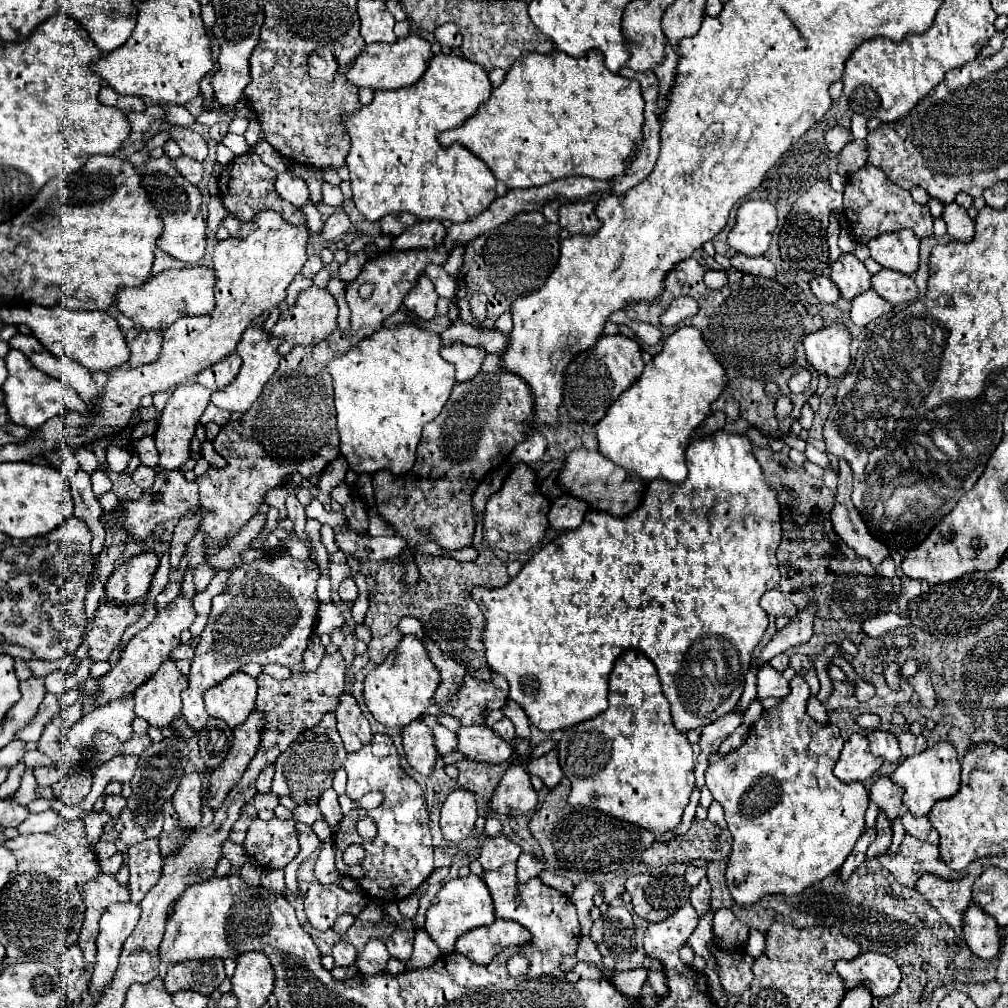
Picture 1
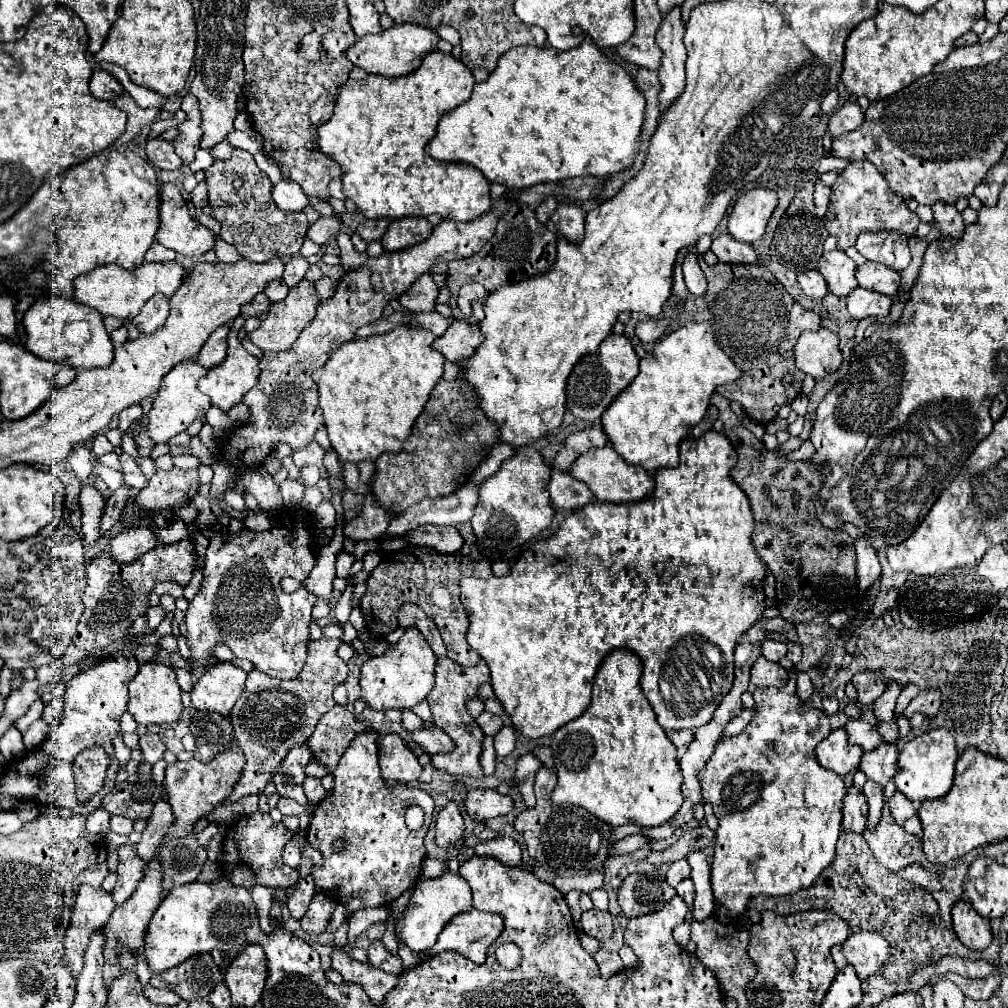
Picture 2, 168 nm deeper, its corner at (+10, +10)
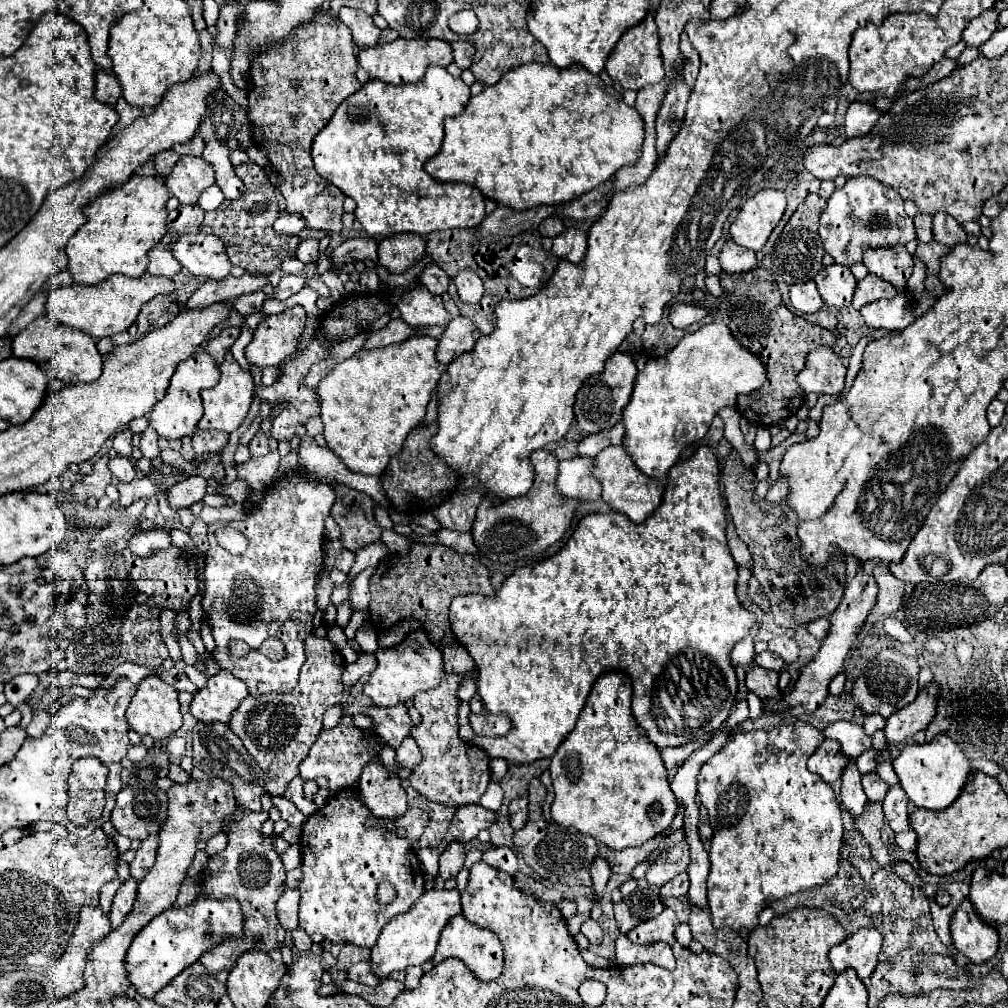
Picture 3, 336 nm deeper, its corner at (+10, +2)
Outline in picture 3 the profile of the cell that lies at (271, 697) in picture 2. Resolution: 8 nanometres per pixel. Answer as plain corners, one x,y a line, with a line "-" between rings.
310,634
306,638
306,662
300,670
300,680
294,692
288,694
258,694
248,696
230,720
230,730
242,740
252,760
266,774
264,792
282,796
290,780
298,774
298,764
308,756
310,746
322,730
322,714
326,708
342,702
342,668
344,658
340,650
328,640

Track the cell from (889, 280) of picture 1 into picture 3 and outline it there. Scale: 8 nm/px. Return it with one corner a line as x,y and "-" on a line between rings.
868,274
866,278
862,278
858,282
852,306
858,310
864,304
876,302
876,300
882,300
882,298
894,298
896,294
898,294
898,290
890,282
884,282
882,278
878,278
874,274

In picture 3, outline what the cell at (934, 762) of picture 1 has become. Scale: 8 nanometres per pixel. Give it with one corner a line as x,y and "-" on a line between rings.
938,734
932,742
926,744
904,746
900,756
892,760
892,766
894,772
898,774
902,790
910,798
910,804
926,810
944,810
946,806
950,806
962,792
970,773
981,771
989,776
996,776
1001,771
1001,768
991,760
968,760
964,752
958,748
958,744
946,734

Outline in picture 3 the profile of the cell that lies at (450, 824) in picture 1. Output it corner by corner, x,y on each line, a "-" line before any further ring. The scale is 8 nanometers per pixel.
456,840
450,842
440,856
440,876
444,880
454,878
464,864
464,856
466,856
466,850
464,850
462,842
456,842

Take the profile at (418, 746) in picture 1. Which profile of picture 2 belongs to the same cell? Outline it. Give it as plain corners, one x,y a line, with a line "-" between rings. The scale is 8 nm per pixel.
396,734
380,736
378,762
380,762
380,776
386,782
386,786
390,786
390,788
398,786
398,784
414,782
422,772
418,758

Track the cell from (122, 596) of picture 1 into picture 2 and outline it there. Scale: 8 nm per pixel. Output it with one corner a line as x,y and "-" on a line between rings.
126,528
110,540
110,552
118,562
132,562
158,546
158,536
150,528

